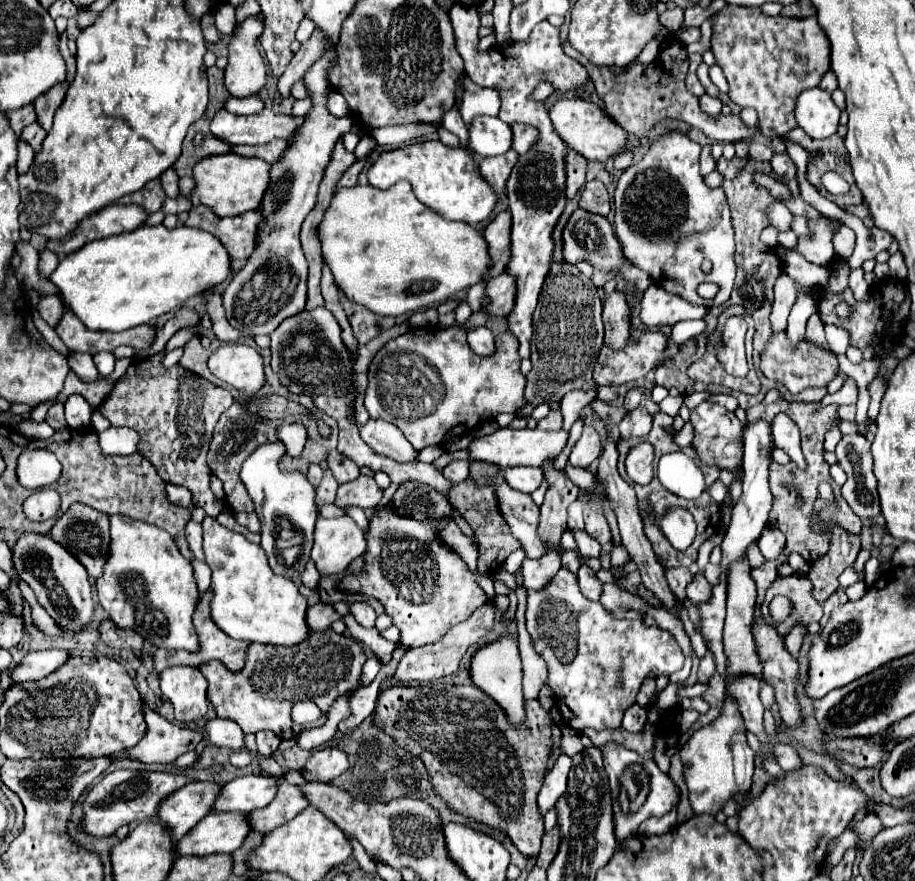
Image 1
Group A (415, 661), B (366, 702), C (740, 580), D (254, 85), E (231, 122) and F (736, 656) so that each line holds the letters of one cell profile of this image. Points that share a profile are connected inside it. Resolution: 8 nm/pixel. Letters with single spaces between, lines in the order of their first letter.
A
B
C F
D
E

